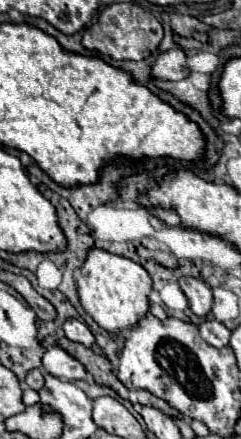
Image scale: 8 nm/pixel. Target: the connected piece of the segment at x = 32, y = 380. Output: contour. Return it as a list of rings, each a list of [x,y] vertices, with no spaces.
[[[39,368],[29,370],[27,376],[25,376],[25,382],[27,382],[29,388],[33,388],[33,390],[41,390],[41,388],[43,388],[43,372],[41,372]]]

